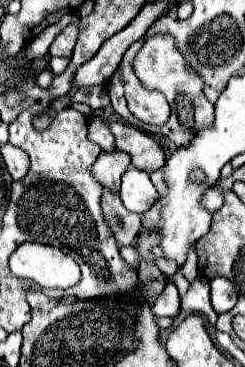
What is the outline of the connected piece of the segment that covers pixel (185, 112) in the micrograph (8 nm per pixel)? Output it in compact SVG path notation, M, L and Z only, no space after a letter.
M155 36L155 38L149 38L143 48L137 52L135 60L133 60L133 72L135 76L139 78L139 82L149 88L149 90L159 90L165 94L169 106L171 106L171 116L169 120L163 124L163 126L151 126L151 124L145 124L141 120L137 120L127 104L125 104L125 98L123 98L123 82L119 78L119 74L115 74L111 78L111 82L107 84L107 90L109 90L109 98L111 98L111 106L113 110L125 118L129 124L133 124L135 128L147 132L147 134L159 134L159 136L165 136L169 140L175 142L175 146L187 146L197 132L209 128L213 124L213 104L205 98L203 94L203 80L191 70L191 66L187 66L185 58L179 54L179 50L175 50L175 40L173 38L167 38L167 36Z

